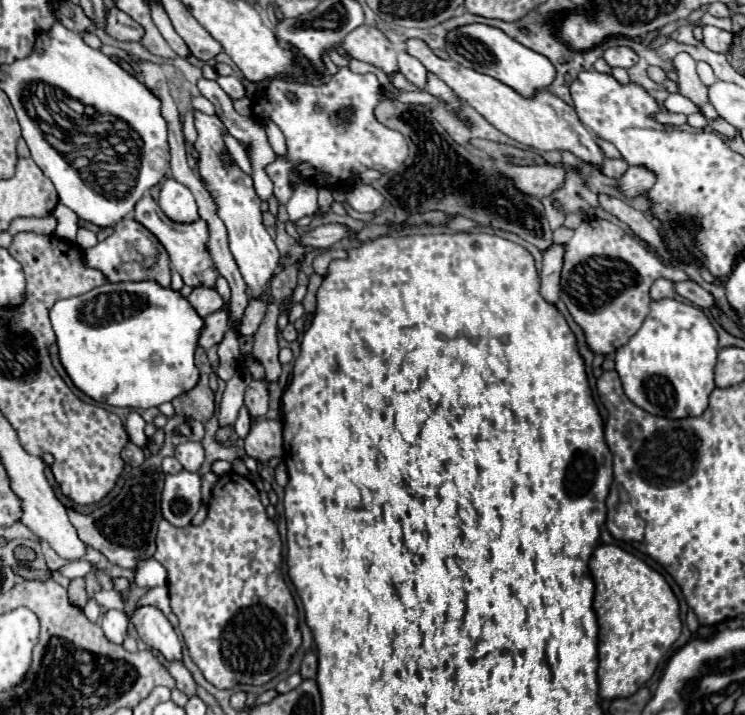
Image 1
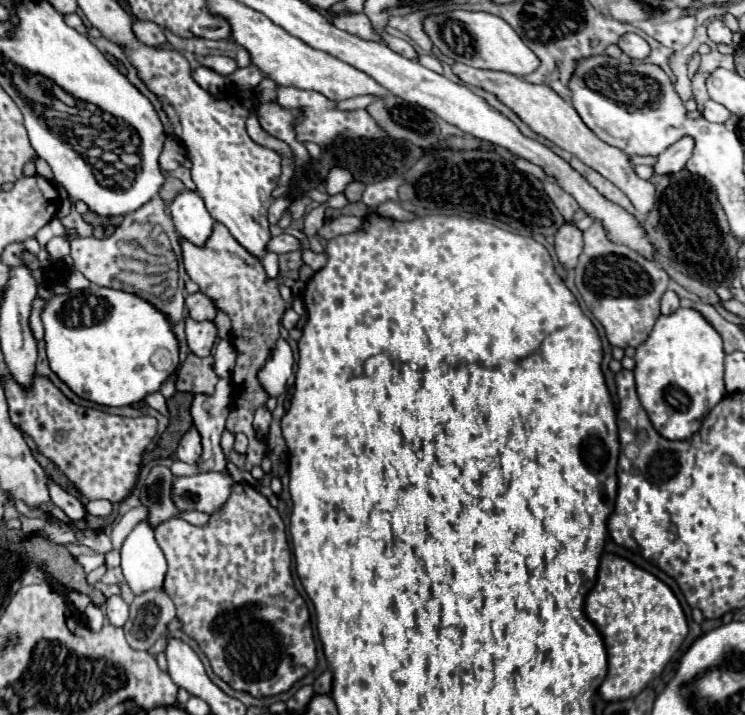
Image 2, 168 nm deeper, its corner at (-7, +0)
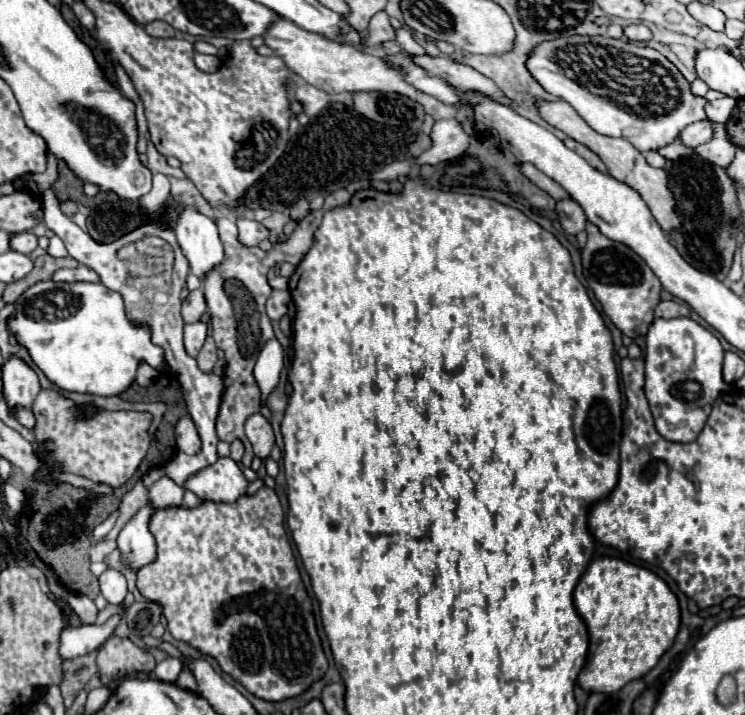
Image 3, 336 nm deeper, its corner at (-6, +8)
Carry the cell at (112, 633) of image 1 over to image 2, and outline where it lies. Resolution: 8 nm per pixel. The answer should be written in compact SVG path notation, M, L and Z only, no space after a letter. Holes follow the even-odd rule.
M110 596L106 600L106 616L114 626L124 626L128 620L128 604L122 600L122 596Z

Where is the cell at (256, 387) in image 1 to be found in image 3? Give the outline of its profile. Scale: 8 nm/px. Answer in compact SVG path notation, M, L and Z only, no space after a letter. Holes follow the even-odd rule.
M257 412L257 414L253 414L253 416L247 418L245 432L247 432L247 438L253 444L255 456L259 456L261 460L269 458L271 448L275 444L275 436L273 436L273 428L271 428L269 420L263 414Z

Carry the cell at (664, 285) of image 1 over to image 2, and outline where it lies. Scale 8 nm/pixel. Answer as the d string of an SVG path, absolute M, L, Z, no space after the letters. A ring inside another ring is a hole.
M666 290L662 296L662 314L672 314L674 310L678 310L680 300L672 290Z

